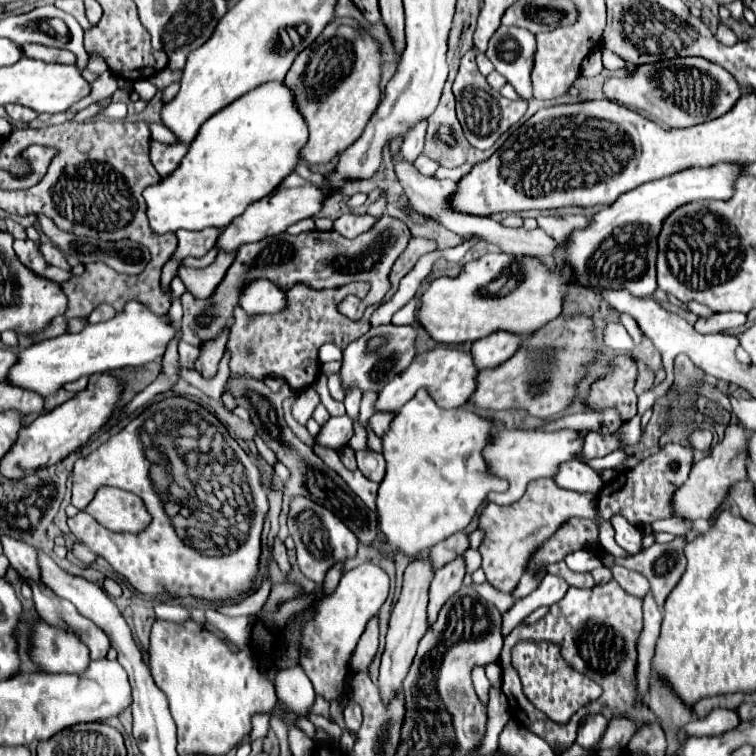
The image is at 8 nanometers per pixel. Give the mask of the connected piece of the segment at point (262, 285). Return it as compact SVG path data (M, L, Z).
M253 279L239 293L239 305L249 313L277 313L285 307L283 291L267 279Z

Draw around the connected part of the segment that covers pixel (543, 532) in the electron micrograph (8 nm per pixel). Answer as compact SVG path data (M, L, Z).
M543 477L535 479L527 485L527 491L523 499L503 507L495 503L487 503L479 515L479 527L483 531L483 541L479 545L479 553L483 557L481 569L485 571L487 581L505 591L511 593L519 581L519 577L525 571L529 555L537 549L537 545L551 537L557 527L567 521L569 517L587 517L593 521L599 521L599 539L613 539L613 525L603 519L597 511L597 495L593 493L577 493L577 491L565 491L555 485L553 479Z

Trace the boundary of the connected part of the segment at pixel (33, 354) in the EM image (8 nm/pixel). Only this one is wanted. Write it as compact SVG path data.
M131 301L121 313L105 323L85 325L81 333L65 333L21 349L17 353L17 363L7 375L7 381L11 381L13 387L39 393L47 399L55 395L65 383L77 381L79 377L91 377L95 373L107 373L121 367L147 365L165 353L165 345L173 337L175 327L169 325L165 317L159 317L141 303Z

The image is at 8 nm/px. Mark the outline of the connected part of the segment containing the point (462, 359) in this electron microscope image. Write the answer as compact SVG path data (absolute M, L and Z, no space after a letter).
M437 347L433 351L427 351L421 357L415 357L413 363L403 373L399 373L391 383L387 383L387 387L383 387L375 403L377 405L375 411L397 415L399 409L407 401L411 401L419 389L425 389L441 409L461 407L467 403L467 399L475 389L475 375L477 375L477 369L473 367L471 353L457 351L453 347Z

